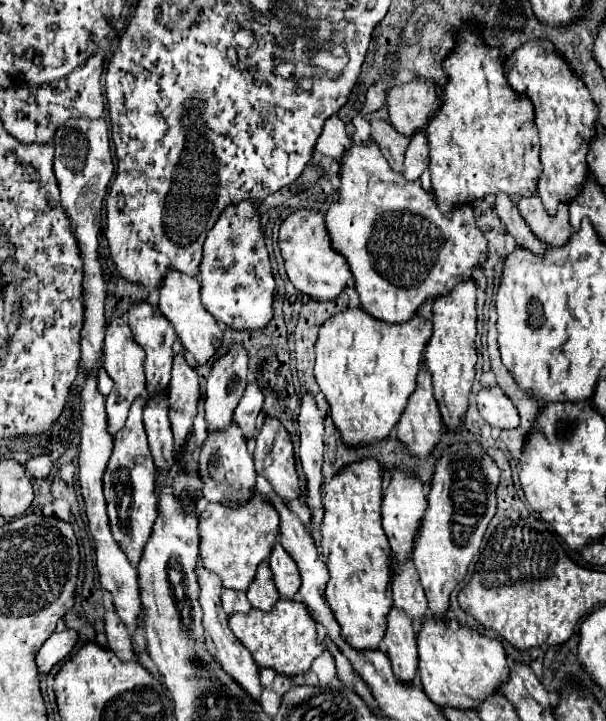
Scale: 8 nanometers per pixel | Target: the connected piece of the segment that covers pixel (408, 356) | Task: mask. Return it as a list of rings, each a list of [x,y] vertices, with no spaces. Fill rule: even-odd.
[[[344,307],[320,327],[316,339],[314,373],[320,391],[326,395],[326,401],[330,403],[330,415],[334,419],[334,425],[340,429],[344,443],[368,445],[386,439],[392,433],[396,419],[400,417],[400,411],[408,401],[408,395],[412,395],[412,391],[416,389],[416,373],[430,335],[432,321],[418,313],[412,315],[412,319],[408,319],[406,323],[386,323],[372,317],[362,307]]]

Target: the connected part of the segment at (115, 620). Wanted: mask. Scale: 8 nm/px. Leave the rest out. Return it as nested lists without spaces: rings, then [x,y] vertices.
[[[106,611],[104,615],[106,621],[106,637],[108,637],[108,647],[120,657],[122,661],[132,661],[134,651],[132,651],[132,637],[128,635],[128,629],[124,623],[120,623],[120,617],[116,611]]]

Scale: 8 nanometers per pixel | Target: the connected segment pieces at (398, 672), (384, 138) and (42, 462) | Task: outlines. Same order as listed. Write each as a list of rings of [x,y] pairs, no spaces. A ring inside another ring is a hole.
[[[392,607],[388,613],[388,627],[380,641],[380,649],[390,655],[394,675],[400,677],[400,681],[414,681],[418,669],[416,631],[412,619],[398,607]]]
[[[374,119],[370,121],[372,125],[372,139],[376,139],[390,163],[390,167],[396,171],[396,173],[402,173],[404,171],[404,153],[406,153],[406,147],[408,147],[408,137],[406,135],[400,135],[390,121],[380,121],[380,119]]]
[[[36,455],[36,457],[28,459],[26,471],[36,479],[44,479],[44,477],[48,477],[52,473],[52,465],[54,463],[52,463],[52,459],[48,455]]]

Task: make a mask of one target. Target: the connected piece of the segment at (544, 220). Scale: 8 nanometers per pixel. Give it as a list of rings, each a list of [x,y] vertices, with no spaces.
[[[532,191],[530,195],[522,195],[518,201],[520,213],[524,215],[526,223],[532,227],[532,231],[546,243],[566,243],[568,235],[572,235],[572,225],[568,221],[568,203],[560,201],[556,215],[550,215],[540,199],[538,191]]]

